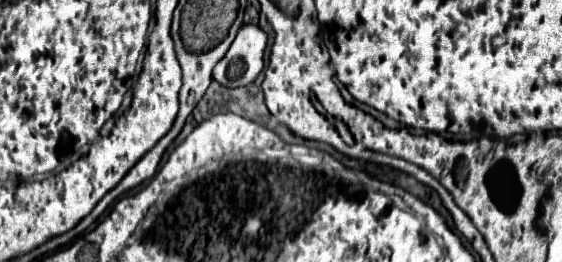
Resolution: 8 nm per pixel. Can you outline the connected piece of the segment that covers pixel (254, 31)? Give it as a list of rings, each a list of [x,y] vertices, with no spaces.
[[[242,24],[224,58],[214,66],[214,80],[222,86],[248,86],[264,68],[268,34],[258,24]]]

